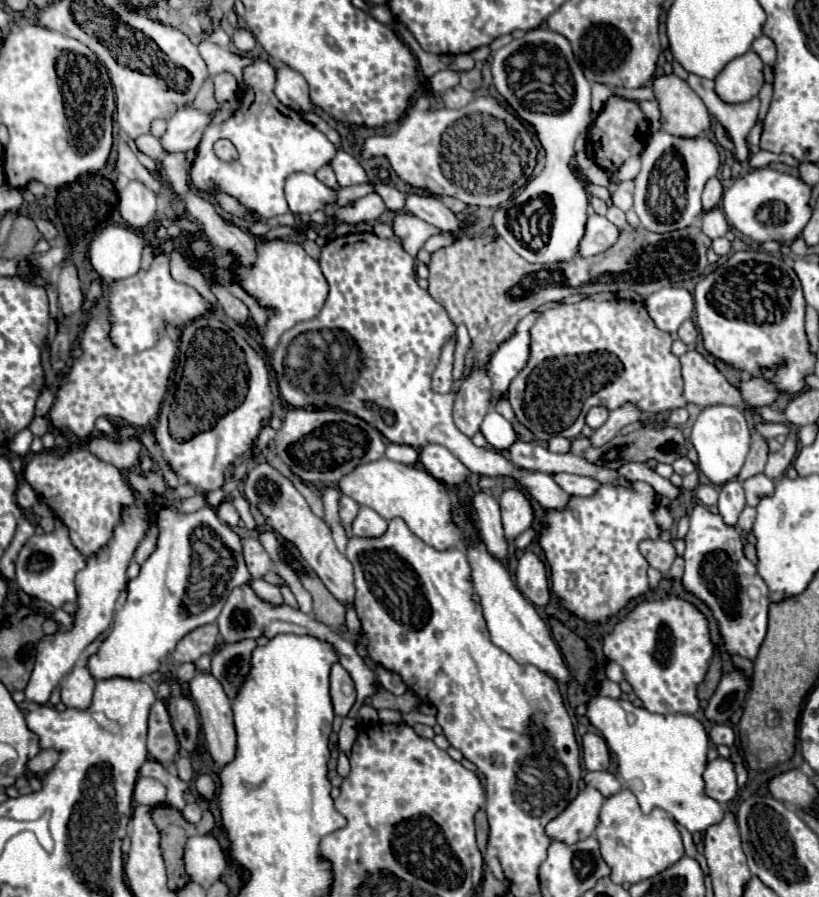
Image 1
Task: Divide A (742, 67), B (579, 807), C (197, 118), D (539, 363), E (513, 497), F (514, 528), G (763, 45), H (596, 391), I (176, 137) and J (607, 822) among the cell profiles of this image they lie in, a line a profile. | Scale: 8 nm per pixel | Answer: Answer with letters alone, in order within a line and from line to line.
A
B
C I
D H
E F
G
J

